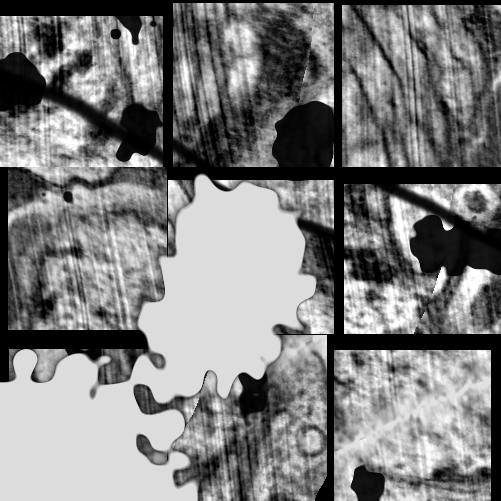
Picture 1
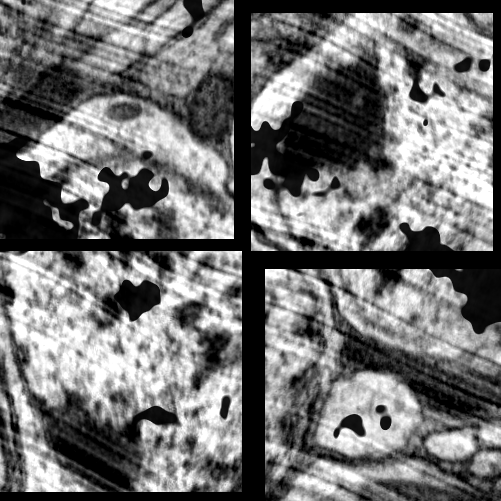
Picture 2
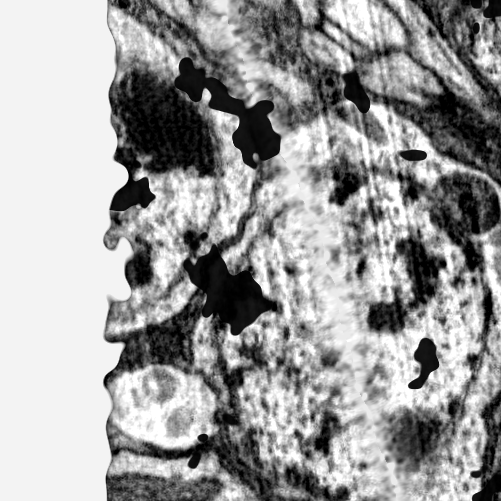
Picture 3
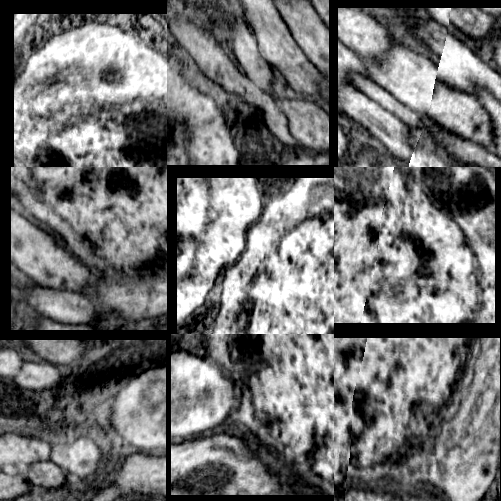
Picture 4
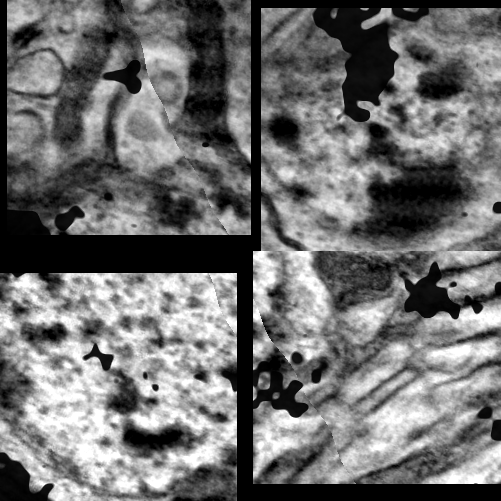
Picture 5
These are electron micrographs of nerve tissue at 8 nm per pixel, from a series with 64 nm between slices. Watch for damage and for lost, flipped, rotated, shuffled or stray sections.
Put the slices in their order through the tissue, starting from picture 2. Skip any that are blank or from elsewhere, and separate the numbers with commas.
2, 3, 5, 4, 1

